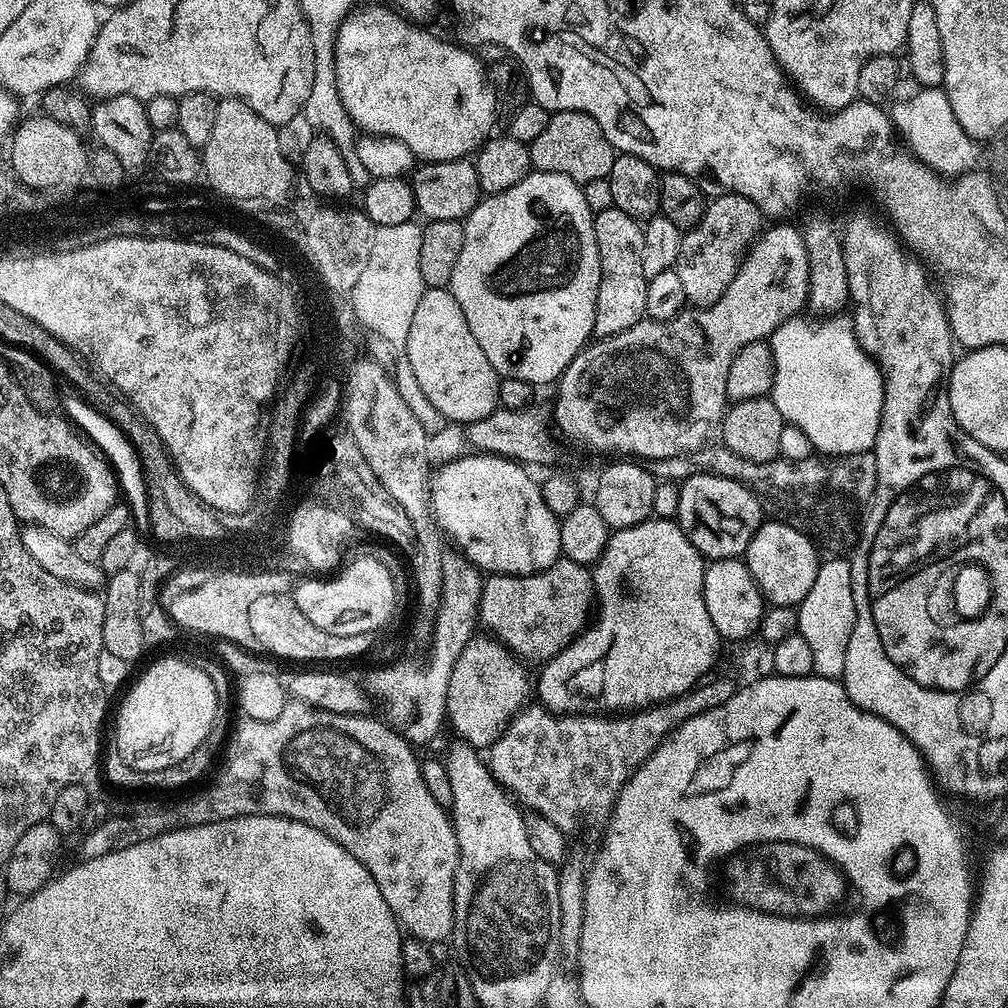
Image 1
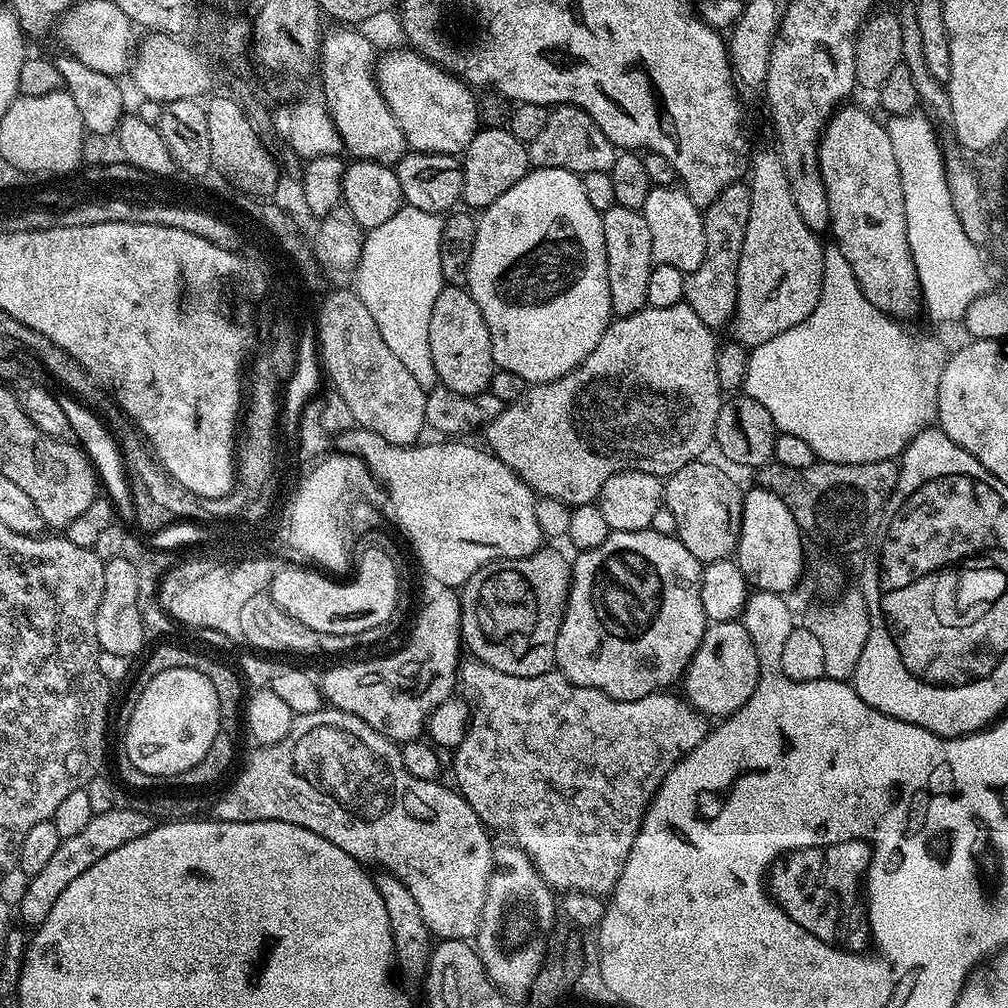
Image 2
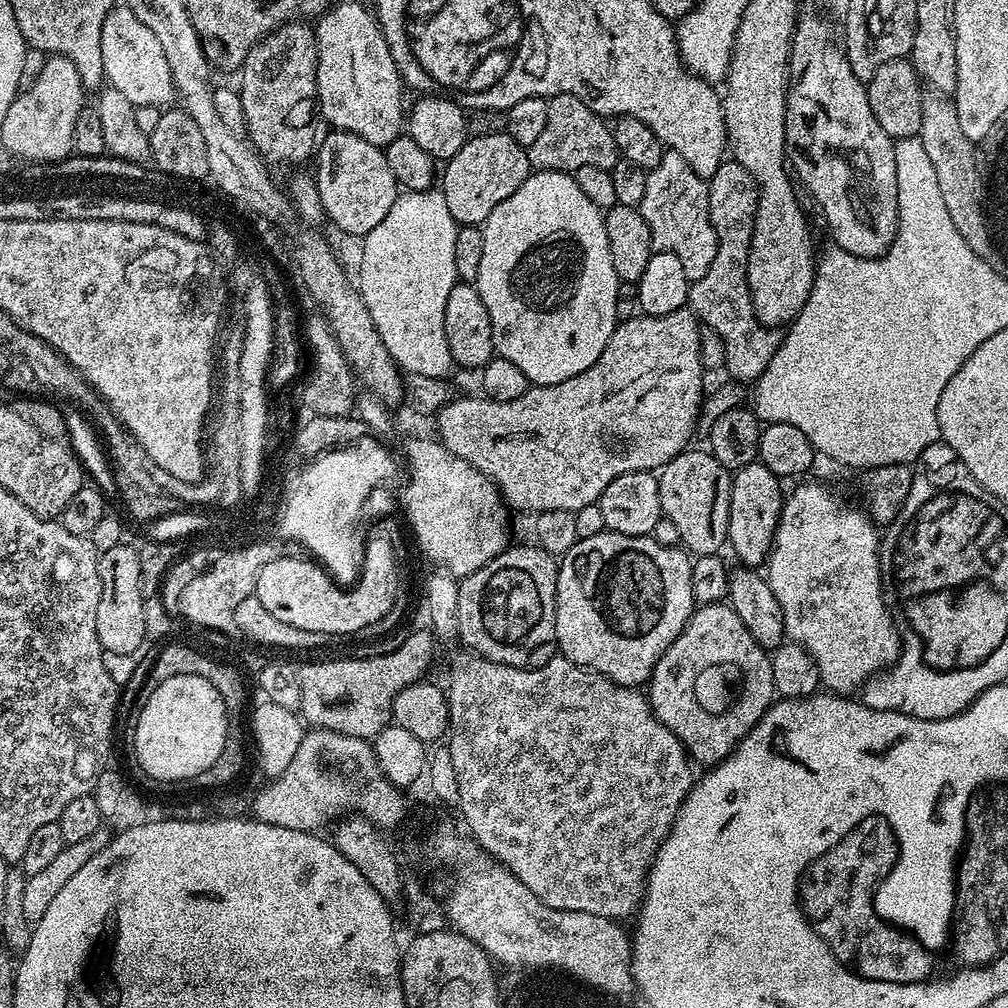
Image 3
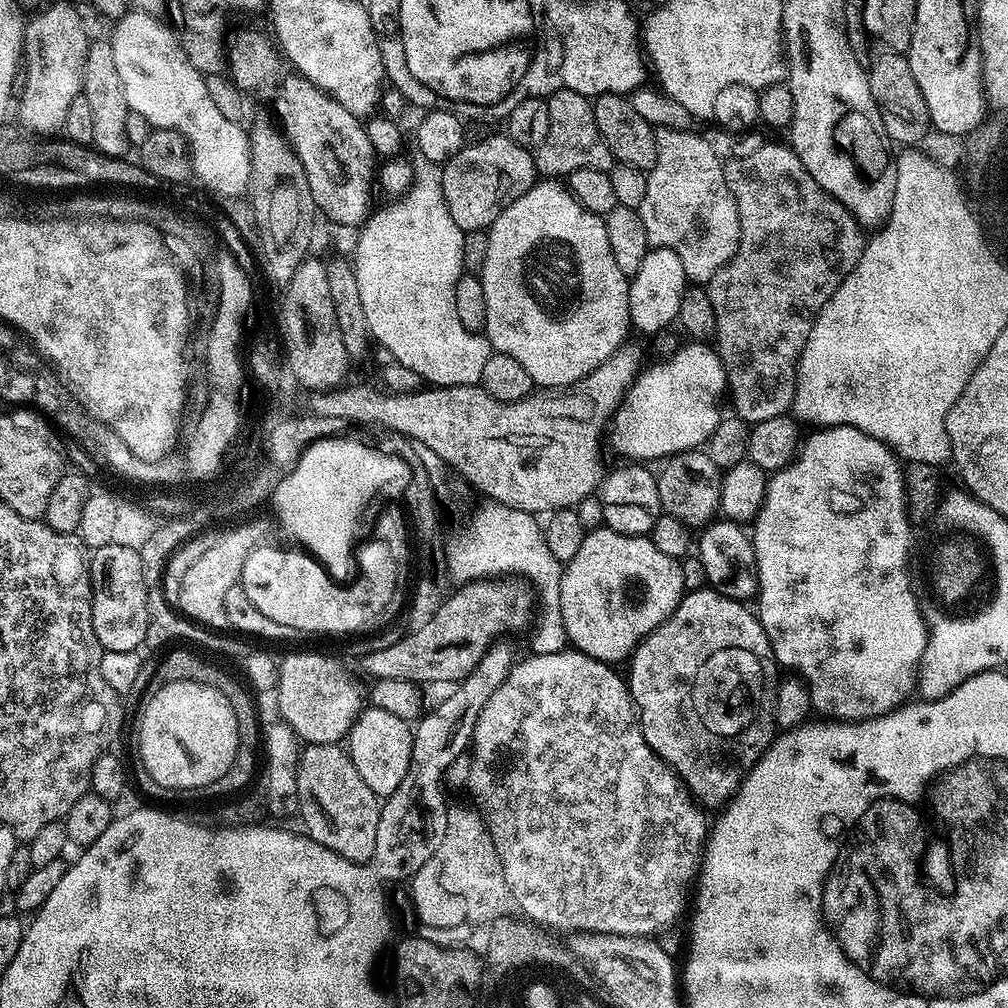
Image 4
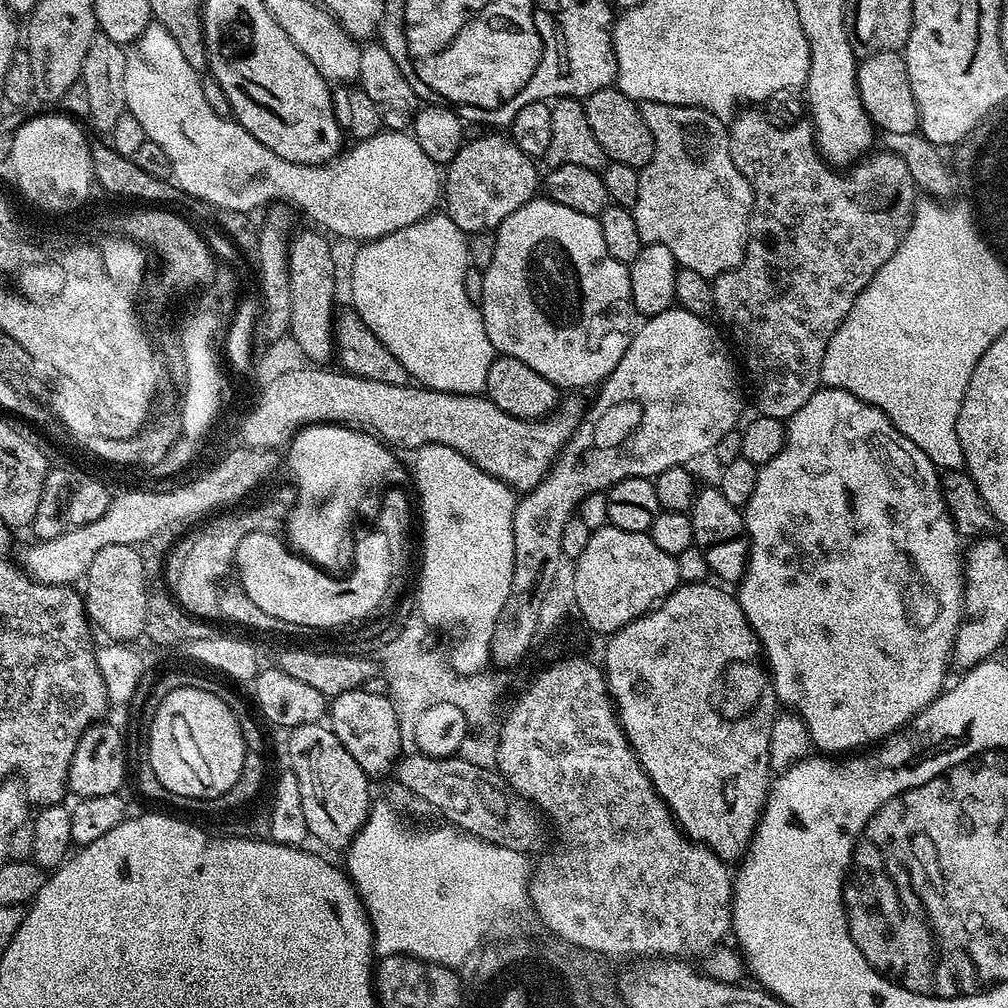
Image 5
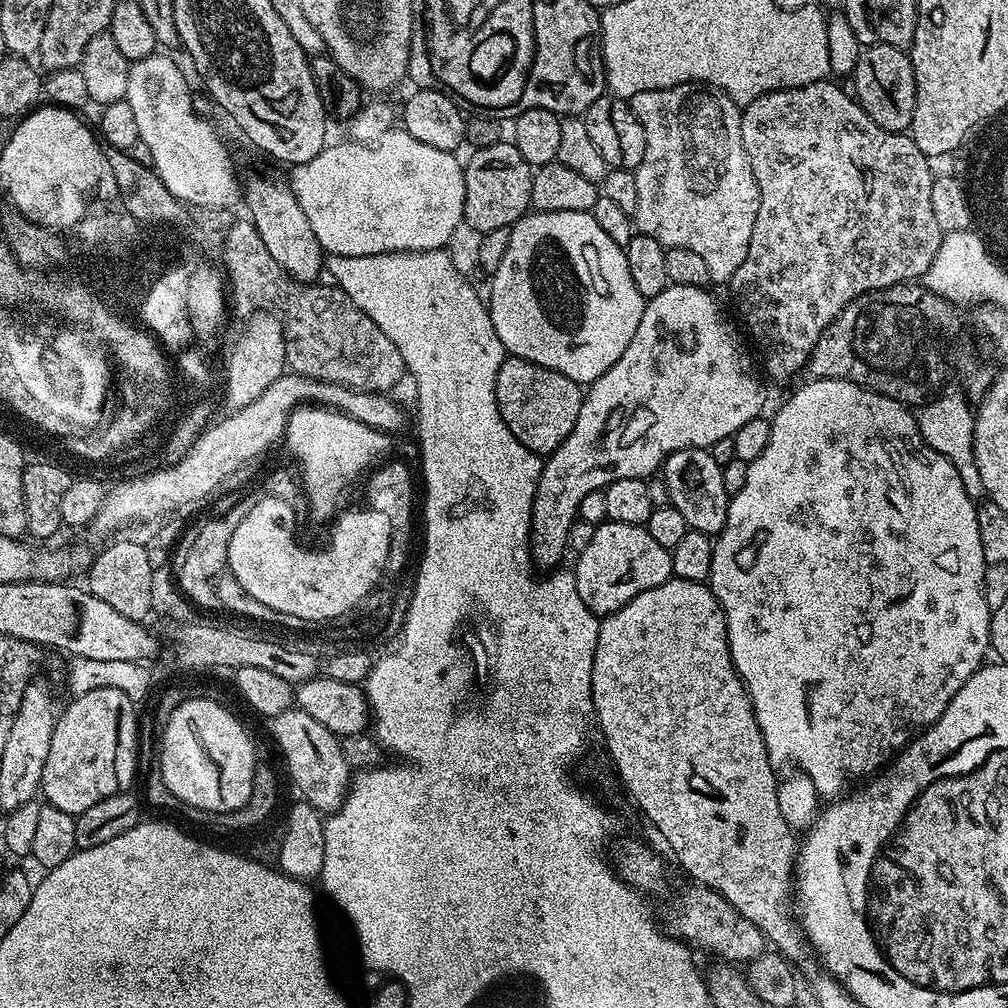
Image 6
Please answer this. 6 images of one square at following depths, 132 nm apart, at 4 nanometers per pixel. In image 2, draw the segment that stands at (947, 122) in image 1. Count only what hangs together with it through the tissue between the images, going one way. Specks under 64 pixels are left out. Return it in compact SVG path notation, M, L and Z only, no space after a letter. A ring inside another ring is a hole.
M913 110L896 114L887 121L886 127L890 134L890 146L894 146L894 159L898 162L898 170L902 178L904 205L906 206L906 238L910 242L910 254L914 258L914 266L920 283L920 295L923 307L928 307L928 316L932 320L963 321L967 314L968 301L984 288L984 272L981 271L976 252L961 232L958 214L952 205L950 186L947 185L946 156L940 153L940 144L936 141L936 132L927 115L919 116Z

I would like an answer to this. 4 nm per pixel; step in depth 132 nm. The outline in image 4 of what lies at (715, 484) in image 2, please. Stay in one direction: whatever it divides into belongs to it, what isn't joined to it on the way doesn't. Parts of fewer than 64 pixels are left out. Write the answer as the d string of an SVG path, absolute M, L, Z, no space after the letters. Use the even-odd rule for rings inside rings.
M707 451L678 452L675 456L667 457L662 467L664 469L659 469L656 478L661 509L693 530L713 523L720 512L722 469L709 458Z

